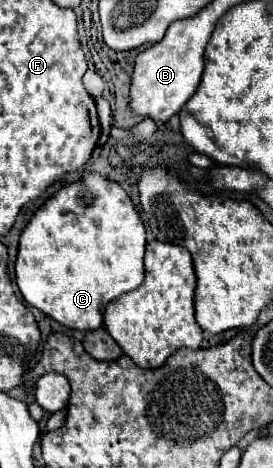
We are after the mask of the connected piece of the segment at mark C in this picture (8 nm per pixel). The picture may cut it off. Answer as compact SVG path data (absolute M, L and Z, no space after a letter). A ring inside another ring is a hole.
M98 173L62 187L50 197L28 221L20 235L16 283L26 303L56 319L60 325L78 331L94 331L104 323L108 303L136 289L144 279L144 245L146 231L128 193Z

